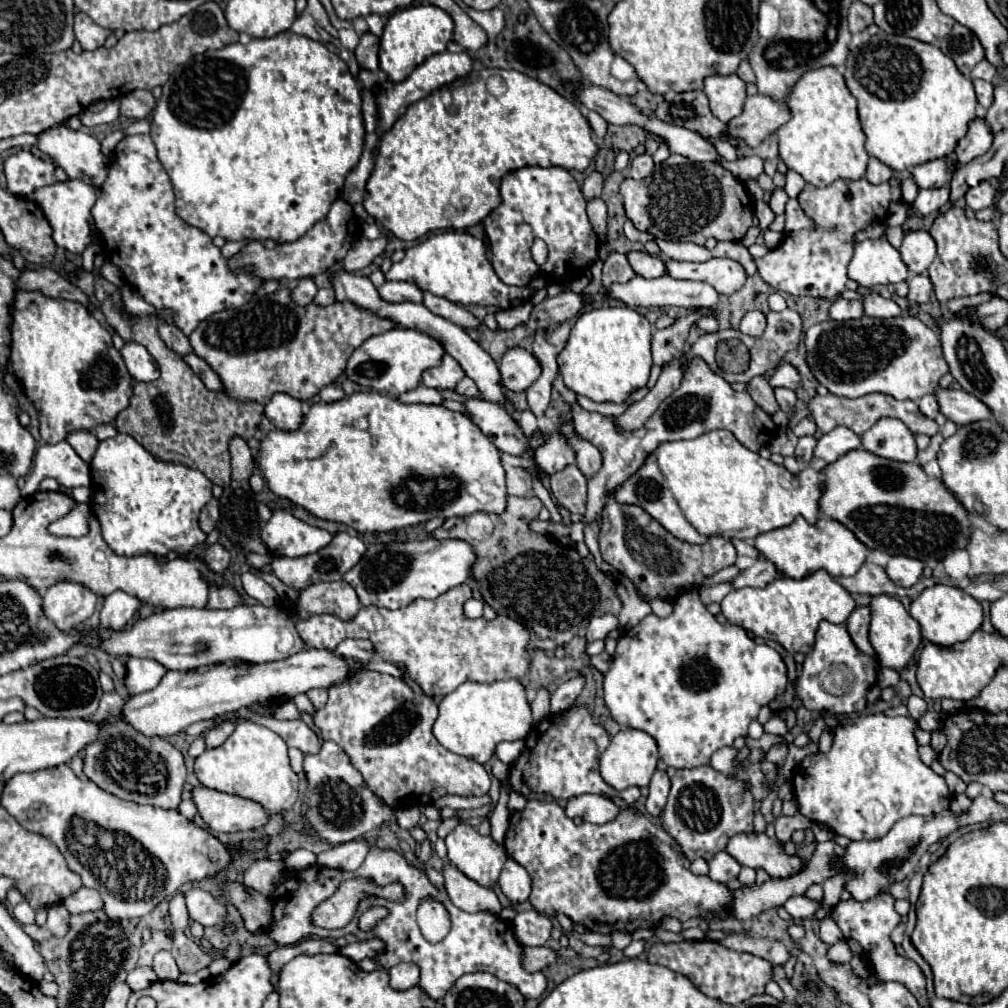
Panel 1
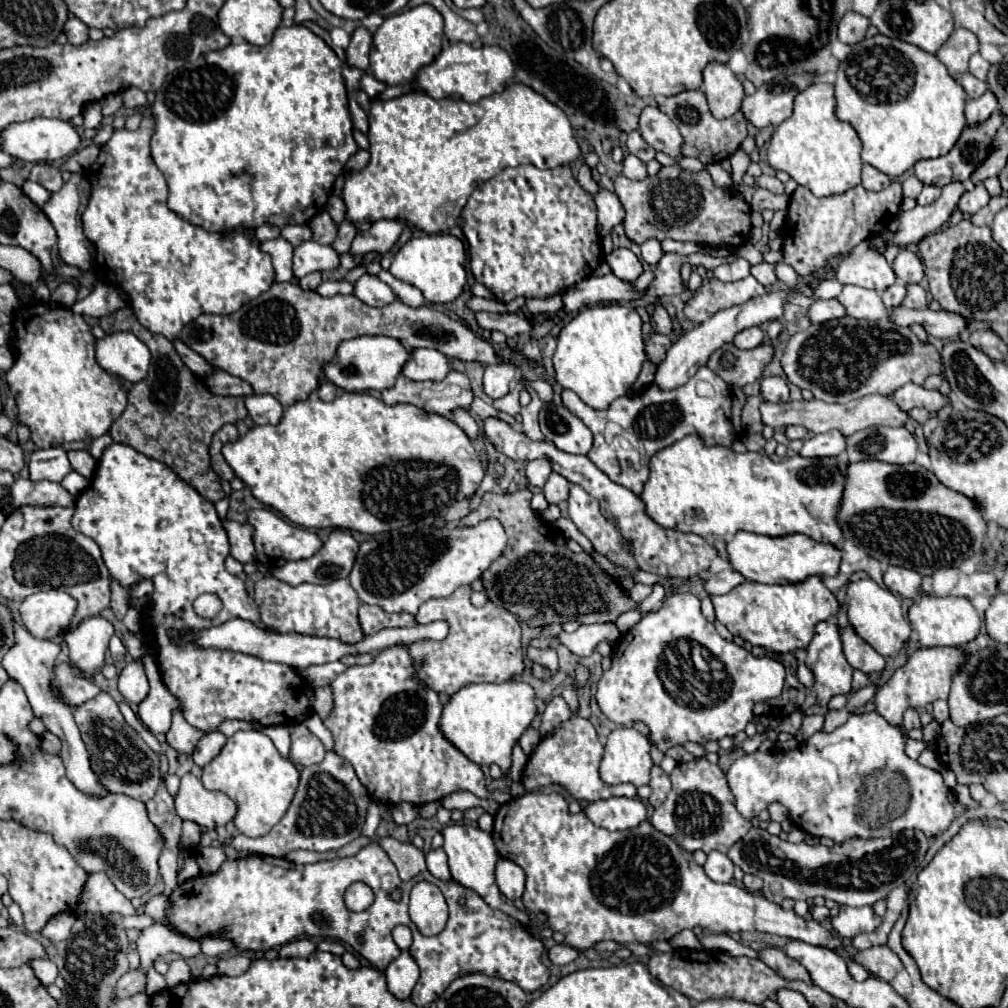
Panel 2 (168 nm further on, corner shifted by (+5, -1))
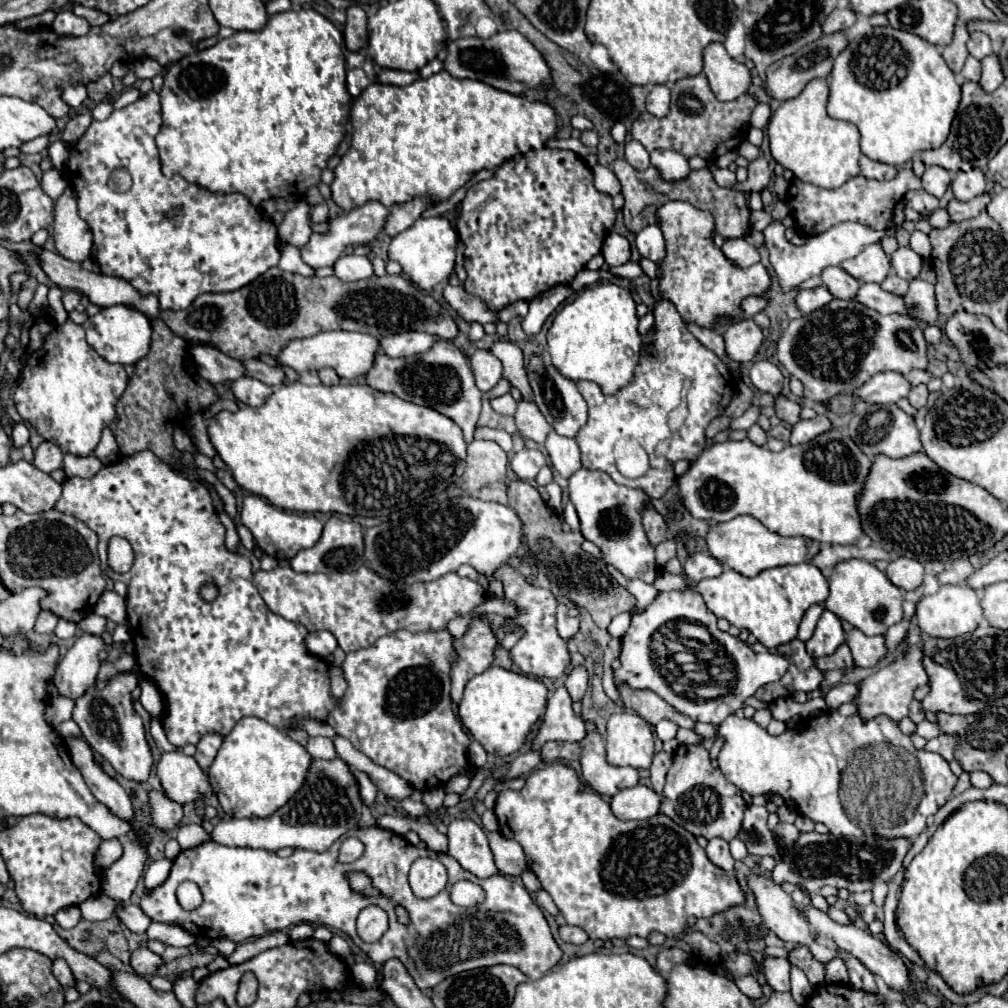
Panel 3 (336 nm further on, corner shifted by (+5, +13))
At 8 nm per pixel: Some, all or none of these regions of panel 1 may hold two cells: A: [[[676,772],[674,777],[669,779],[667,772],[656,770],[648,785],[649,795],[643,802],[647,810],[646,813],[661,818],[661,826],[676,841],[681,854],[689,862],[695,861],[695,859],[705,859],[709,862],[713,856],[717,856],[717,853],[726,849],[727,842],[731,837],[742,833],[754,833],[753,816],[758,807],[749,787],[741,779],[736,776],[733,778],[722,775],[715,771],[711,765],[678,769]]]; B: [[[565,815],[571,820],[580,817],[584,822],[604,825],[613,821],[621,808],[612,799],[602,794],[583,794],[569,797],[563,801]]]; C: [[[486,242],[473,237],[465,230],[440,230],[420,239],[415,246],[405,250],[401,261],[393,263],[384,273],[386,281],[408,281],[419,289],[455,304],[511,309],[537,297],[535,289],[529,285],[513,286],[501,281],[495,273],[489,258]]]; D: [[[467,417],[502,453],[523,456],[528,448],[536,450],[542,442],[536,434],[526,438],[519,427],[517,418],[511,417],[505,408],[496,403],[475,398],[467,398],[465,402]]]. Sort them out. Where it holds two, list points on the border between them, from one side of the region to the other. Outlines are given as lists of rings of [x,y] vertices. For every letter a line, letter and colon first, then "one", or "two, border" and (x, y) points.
A: two, border (670, 779), (669, 792), (660, 816)
B: one
C: one
D: one

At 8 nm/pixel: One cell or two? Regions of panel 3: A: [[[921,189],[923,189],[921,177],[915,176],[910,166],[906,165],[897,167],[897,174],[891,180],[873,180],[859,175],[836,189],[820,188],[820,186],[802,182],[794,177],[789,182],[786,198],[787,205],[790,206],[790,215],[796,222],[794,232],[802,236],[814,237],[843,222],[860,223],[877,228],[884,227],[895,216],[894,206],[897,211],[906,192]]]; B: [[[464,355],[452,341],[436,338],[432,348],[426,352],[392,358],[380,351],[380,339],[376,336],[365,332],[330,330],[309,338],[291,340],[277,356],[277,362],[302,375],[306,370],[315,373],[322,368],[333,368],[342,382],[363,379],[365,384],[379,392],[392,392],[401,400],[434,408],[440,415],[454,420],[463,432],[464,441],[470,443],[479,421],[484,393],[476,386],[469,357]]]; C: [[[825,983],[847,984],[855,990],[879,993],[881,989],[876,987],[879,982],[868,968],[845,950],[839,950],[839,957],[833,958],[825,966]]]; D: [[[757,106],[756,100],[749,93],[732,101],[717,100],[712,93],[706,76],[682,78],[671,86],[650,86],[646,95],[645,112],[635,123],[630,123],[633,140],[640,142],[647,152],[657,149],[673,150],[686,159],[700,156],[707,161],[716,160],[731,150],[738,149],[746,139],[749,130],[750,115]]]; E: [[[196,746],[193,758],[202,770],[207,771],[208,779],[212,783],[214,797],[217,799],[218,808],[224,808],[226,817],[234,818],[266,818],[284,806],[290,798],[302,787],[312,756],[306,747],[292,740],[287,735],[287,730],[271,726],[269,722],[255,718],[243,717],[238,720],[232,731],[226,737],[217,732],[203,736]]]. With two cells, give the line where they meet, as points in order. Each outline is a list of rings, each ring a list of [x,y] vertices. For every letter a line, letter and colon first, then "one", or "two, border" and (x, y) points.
A: one
B: two, border (379, 350), (375, 354), (375, 363), (363, 378)
C: two, border (839, 957), (847, 967), (849, 982)
D: two, border (670, 86), (669, 112), (662, 117), (658, 117), (645, 111)
E: two, border (223, 737), (215, 754), (207, 771)

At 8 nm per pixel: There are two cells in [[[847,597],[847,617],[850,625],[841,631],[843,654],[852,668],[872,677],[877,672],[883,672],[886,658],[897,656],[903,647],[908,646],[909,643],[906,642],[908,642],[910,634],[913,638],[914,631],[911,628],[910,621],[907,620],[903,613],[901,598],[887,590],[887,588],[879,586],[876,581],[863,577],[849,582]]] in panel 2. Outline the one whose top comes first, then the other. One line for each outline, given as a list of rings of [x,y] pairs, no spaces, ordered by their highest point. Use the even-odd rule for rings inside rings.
[[[865,577],[848,583],[848,622],[854,632],[864,640],[869,646],[872,646],[878,654],[884,656],[897,656],[901,649],[908,646],[910,634],[913,638],[913,628],[910,621],[903,613],[902,600],[890,590],[879,586],[876,581],[866,579]]]
[[[846,626],[841,631],[841,642],[843,654],[848,664],[855,670],[864,674],[874,676],[877,672],[883,672],[885,666],[884,656],[869,646],[856,632],[852,626]]]

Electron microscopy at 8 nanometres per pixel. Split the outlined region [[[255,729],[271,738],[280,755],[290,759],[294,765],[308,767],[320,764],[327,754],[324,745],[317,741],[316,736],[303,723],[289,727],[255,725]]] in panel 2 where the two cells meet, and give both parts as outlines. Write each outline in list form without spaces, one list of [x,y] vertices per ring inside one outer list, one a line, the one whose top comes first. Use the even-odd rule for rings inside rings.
[[[303,723],[289,726],[289,733],[289,759],[294,765],[308,767],[323,762],[327,754],[324,745],[317,741],[316,736]]]
[[[255,725],[255,729],[258,729],[259,732],[263,732],[266,736],[271,738],[272,742],[274,742],[274,746],[276,746],[276,749],[280,752],[280,755],[283,756],[283,758],[289,759],[291,745],[289,727],[286,727],[286,725],[266,727]]]

